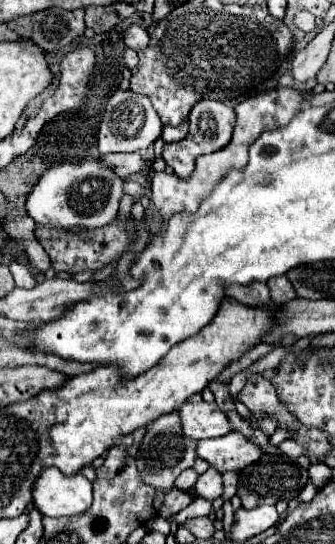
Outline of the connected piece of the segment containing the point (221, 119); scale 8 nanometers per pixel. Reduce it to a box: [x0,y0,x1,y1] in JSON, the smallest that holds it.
[162,99,236,179]

